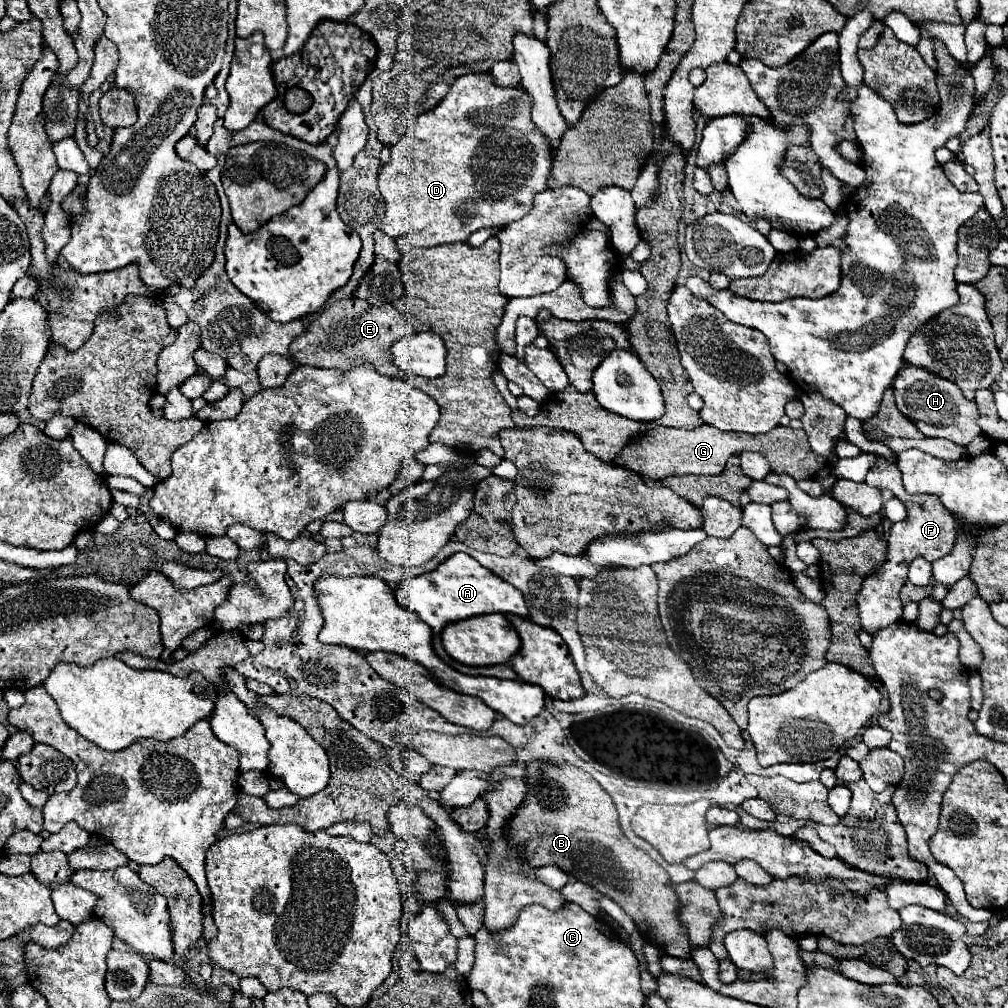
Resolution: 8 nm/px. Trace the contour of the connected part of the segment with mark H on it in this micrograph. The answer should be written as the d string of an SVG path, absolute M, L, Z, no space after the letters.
M905 365L897 373L897 377L893 381L893 389L895 389L895 403L897 403L899 411L907 419L911 419L925 437L949 439L949 441L965 447L975 437L983 435L981 427L977 425L977 417L979 417L977 403L965 399L961 389L957 389L957 385L953 381L949 381L941 375L935 375L923 367Z

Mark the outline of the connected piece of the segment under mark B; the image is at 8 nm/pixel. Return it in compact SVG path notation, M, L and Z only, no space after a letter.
M541 759L527 763L525 783L527 783L527 797L517 807L517 813L505 825L505 837L509 845L507 853L519 857L523 869L555 865L573 879L595 887L595 891L607 895L617 905L621 905L623 911L635 921L639 931L649 941L653 941L653 945L659 945L671 957L691 959L693 947L689 943L685 925L679 919L681 903L669 881L669 875L645 851L633 847L629 839L623 835L611 795L583 769L569 763L545 763Z

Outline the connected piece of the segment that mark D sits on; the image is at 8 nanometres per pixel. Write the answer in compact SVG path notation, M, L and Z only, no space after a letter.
M467 73L459 79L455 79L455 83L451 85L451 91L447 93L447 97L435 109L419 115L417 127L413 127L403 137L399 137L399 143L395 143L395 145L385 145L383 143L384 147L379 156L382 165L378 171L377 185L379 192L383 195L387 211L385 211L385 217L383 217L381 231L385 235L393 237L393 239L397 239L401 235L407 235L407 237L411 237L411 243L415 247L435 247L435 245L443 245L443 243L467 241L473 231L487 229L487 227L503 231L511 221L521 219L523 215L527 215L531 205L533 205L533 197L547 189L547 177L549 177L549 171L553 167L553 155L551 155L551 149L549 149L551 147L549 139L543 133L539 133L537 125L531 121L531 107L533 107L533 101L529 99L529 93L525 91L523 85L501 87L493 81L491 73Z

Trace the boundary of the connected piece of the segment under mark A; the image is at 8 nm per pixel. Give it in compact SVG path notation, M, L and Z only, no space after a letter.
M455 553L445 563L437 565L437 569L401 581L395 587L395 599L401 605L405 605L411 611L415 611L431 627L435 653L447 665L451 665L453 669L457 669L457 671L461 671L465 675L491 675L491 677L501 677L501 679L517 679L517 673L509 665L467 667L467 665L455 661L453 657L449 657L445 653L443 645L441 645L441 631L443 631L443 627L447 623L453 623L453 621L459 621L459 619L485 615L485 613L513 613L513 615L527 617L527 605L523 601L521 591L515 589L513 585L509 585L507 581L503 581L501 577L497 577L495 573L491 573L489 569L485 569L483 565L479 565L473 557L469 557L465 553Z

